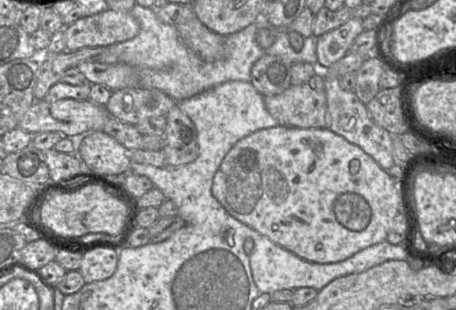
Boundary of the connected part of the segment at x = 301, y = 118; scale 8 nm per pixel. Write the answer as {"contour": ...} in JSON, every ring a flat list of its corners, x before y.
{"contour":[[320,69,304,84,291,85,280,94,263,97,267,111,278,125,326,128,324,71]]}

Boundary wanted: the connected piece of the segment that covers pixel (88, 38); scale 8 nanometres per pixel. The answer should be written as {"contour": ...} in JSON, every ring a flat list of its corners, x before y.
{"contour":[[108,10,82,17,63,28,66,50,85,47,107,47,133,39,140,31,138,21,130,11]]}

